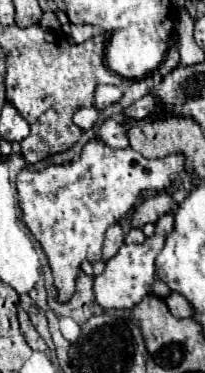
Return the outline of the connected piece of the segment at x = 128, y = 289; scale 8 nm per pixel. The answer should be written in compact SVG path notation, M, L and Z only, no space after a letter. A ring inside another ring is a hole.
M167 213L155 223L155 233L151 237L147 237L143 243L137 243L137 245L125 245L123 243L119 253L107 261L105 271L101 275L97 275L93 281L95 303L101 305L103 309L125 311L125 309L133 309L135 305L141 303L143 297L151 295L151 285L155 279L159 279L157 271L155 271L155 257L163 249L165 239L171 231L173 231L173 215Z

